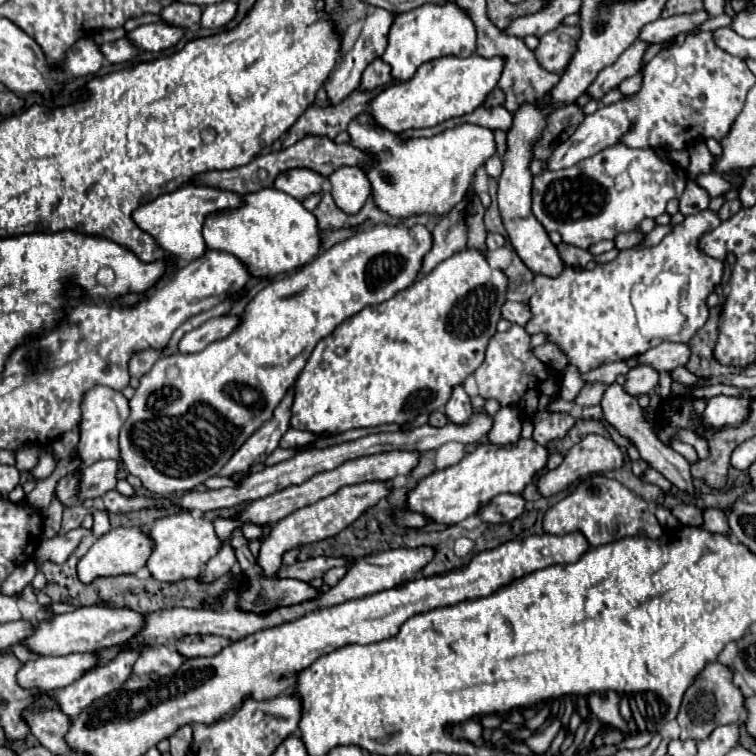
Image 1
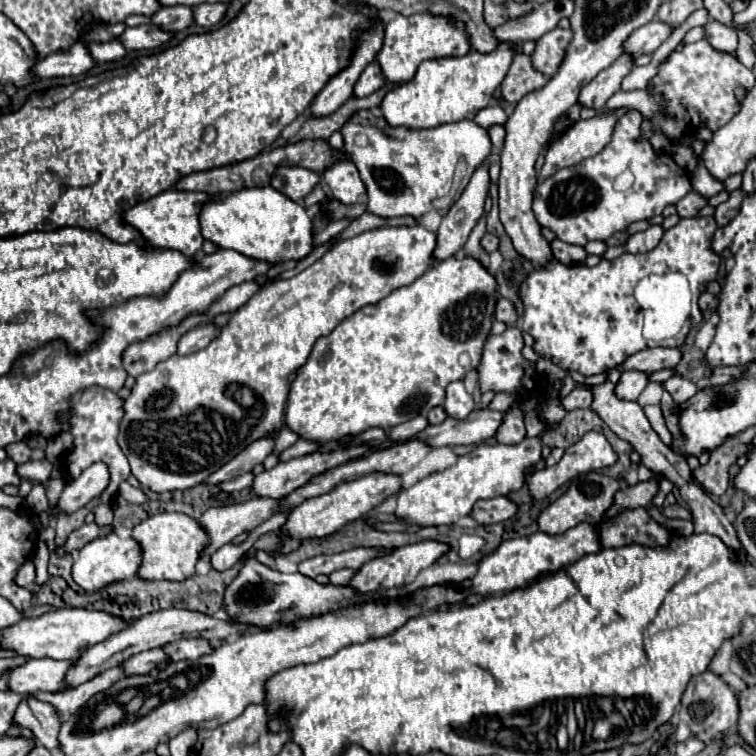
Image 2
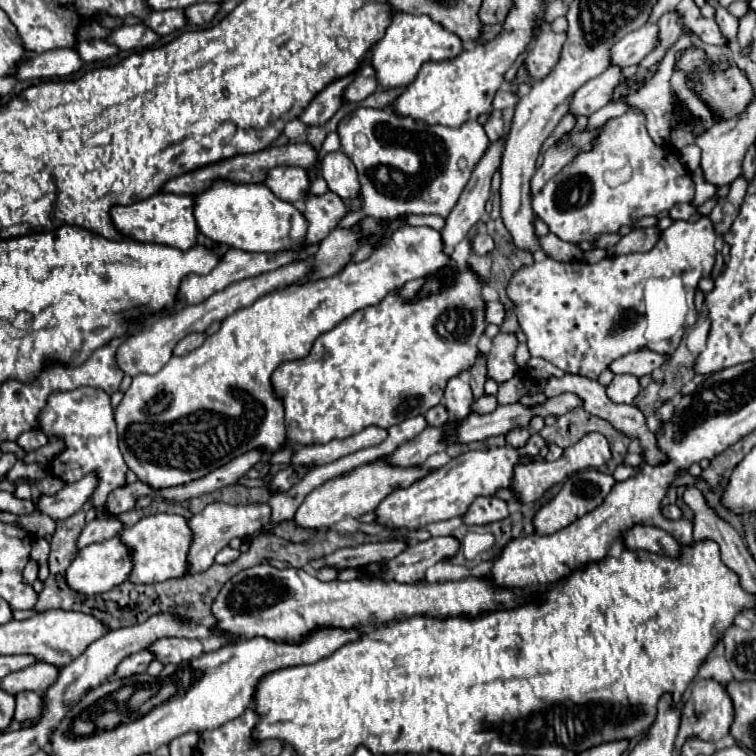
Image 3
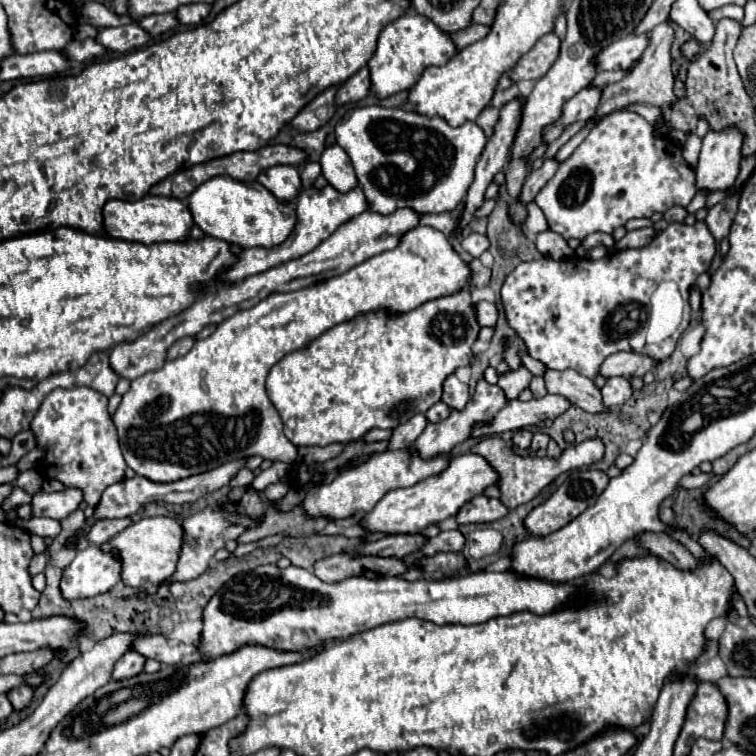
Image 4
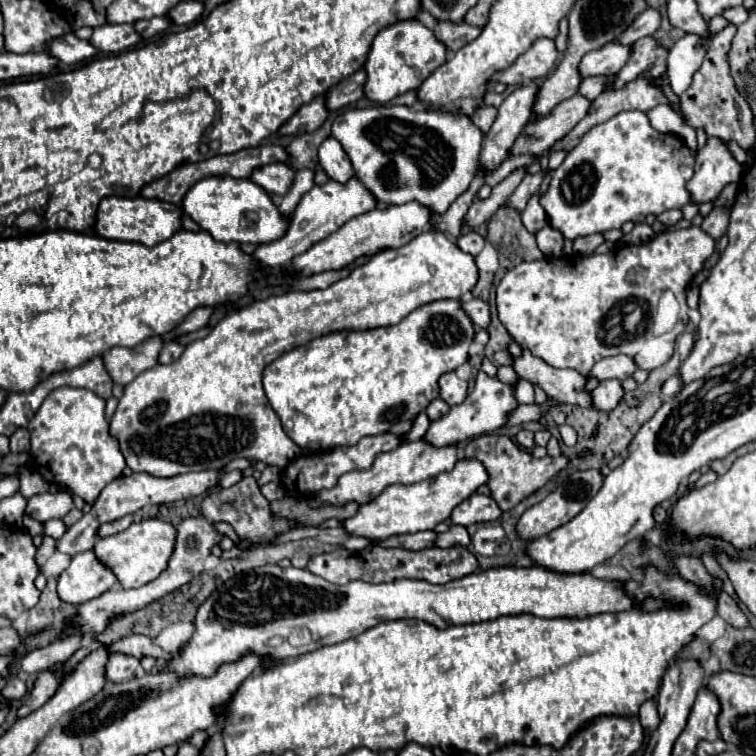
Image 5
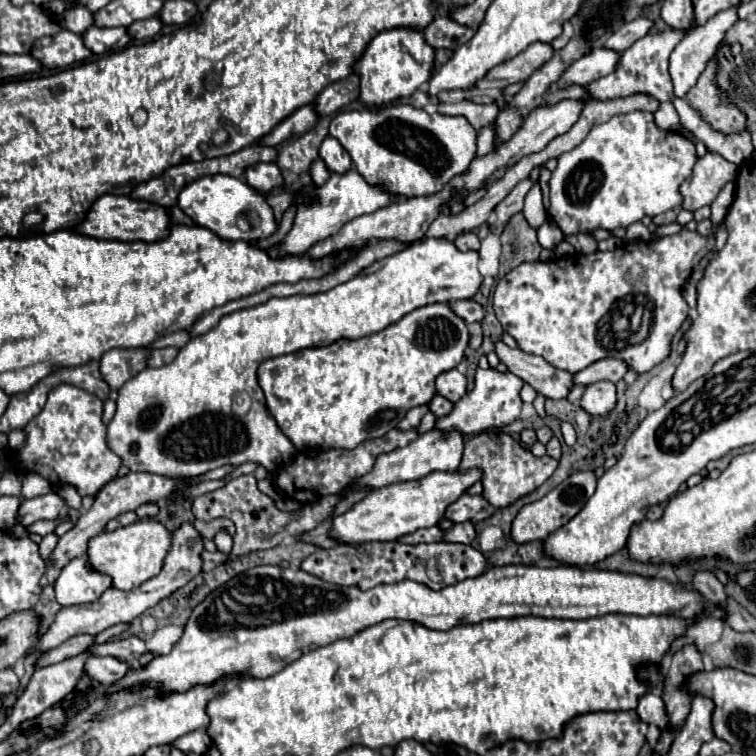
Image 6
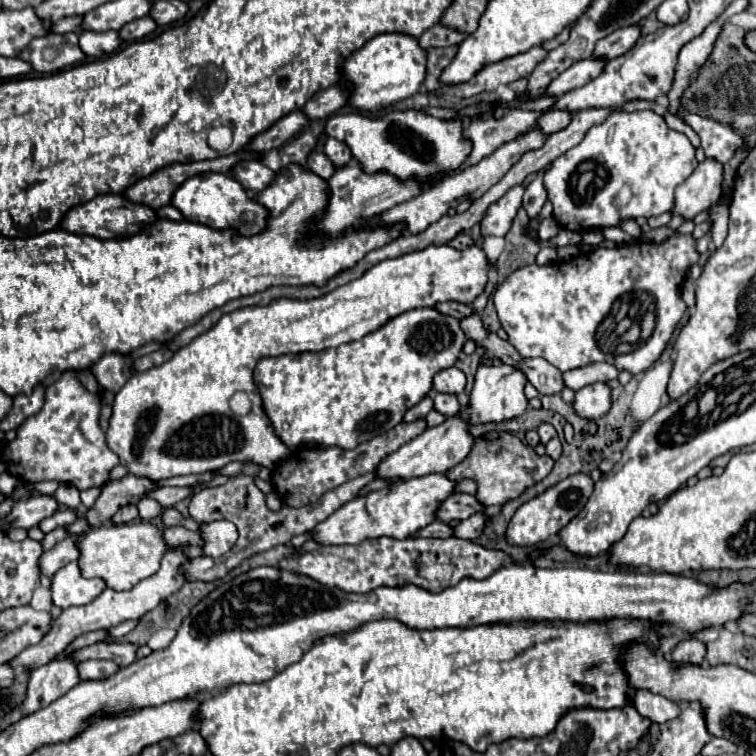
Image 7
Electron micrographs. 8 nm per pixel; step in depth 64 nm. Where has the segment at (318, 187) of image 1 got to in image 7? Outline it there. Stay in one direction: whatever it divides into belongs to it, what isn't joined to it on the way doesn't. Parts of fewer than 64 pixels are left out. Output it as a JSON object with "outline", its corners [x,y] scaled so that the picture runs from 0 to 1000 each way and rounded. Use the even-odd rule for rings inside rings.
{"outline":[[[333,212],[333,214],[317,214],[317,220],[312,220],[312,230],[307,230],[325,251],[336,251],[344,254],[349,251],[368,228],[357,225],[352,217],[347,217],[344,212]]]}

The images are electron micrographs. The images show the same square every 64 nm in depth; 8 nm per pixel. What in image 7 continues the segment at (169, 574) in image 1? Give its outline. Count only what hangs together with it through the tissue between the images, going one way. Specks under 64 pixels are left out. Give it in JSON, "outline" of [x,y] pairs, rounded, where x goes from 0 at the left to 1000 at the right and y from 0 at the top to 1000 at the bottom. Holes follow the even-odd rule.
{"outline":[[[198,690],[132,696],[103,709],[106,754],[111,765],[138,765],[148,780],[172,780],[185,767],[209,757],[212,741],[222,725],[214,704]]]}

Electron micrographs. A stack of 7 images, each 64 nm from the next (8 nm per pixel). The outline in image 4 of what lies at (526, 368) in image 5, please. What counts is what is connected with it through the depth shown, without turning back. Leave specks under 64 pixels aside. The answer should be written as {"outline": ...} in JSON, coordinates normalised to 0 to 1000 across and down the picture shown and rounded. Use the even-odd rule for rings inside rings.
{"outline":[[[722,489],[720,503],[725,521],[749,524],[759,537],[767,537],[770,542],[783,548],[804,545],[804,540],[796,532],[794,513],[780,500],[772,500],[759,489]]]}

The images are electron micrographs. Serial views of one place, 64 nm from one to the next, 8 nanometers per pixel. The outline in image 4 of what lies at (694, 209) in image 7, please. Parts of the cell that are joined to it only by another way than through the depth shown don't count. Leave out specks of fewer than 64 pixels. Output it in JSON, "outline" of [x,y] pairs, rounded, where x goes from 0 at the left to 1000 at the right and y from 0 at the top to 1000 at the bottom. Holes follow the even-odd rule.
{"outline":[[[974,167],[937,172],[929,183],[929,201],[921,220],[921,243],[931,251],[968,249],[981,214],[981,190],[987,177]]]}

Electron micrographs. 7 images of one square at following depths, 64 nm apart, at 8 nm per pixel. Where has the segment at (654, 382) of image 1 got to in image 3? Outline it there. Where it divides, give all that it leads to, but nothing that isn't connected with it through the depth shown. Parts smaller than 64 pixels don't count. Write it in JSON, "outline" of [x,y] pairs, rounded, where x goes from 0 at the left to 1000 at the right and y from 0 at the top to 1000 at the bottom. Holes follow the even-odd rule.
{"outline":[[[820,495],[812,497],[812,503],[804,508],[804,524],[812,532],[825,532],[825,534],[836,534],[839,526],[847,519],[847,500],[836,497],[836,495]]]}

